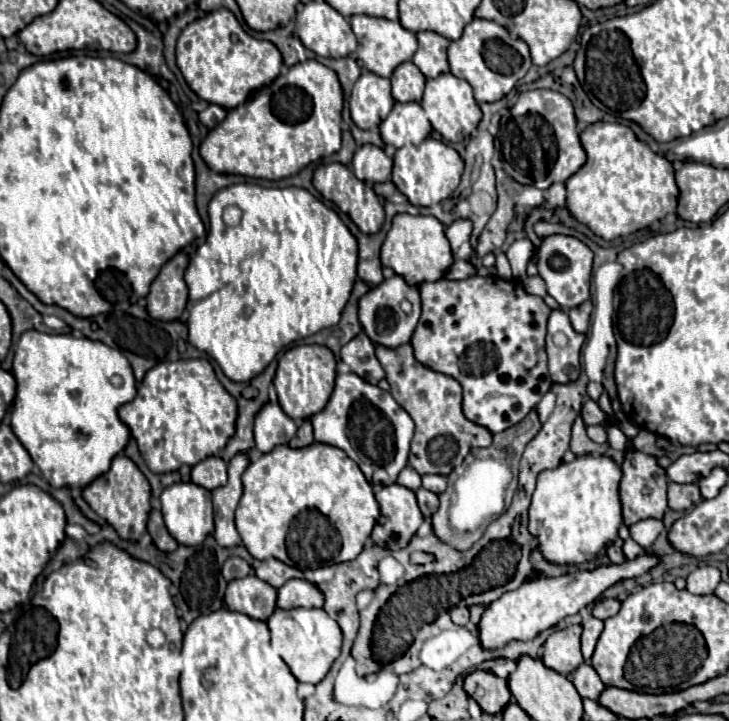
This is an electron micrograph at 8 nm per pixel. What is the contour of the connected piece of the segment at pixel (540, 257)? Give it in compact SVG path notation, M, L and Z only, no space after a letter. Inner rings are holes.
M547 235L541 239L539 247L533 251L535 265L539 271L539 277L547 285L547 293L567 309L573 309L581 305L583 301L589 299L589 289L591 289L591 269L593 269L593 251L579 241L573 235Z

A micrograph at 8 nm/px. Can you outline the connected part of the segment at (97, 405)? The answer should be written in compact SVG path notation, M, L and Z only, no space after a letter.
M31 329L23 333L17 343L13 377L17 381L17 395L11 411L11 429L29 451L41 475L53 487L83 489L95 477L107 473L111 459L121 453L129 441L129 427L117 415L117 409L129 403L137 393L129 361L117 349L101 341L75 337L71 333L41 333Z

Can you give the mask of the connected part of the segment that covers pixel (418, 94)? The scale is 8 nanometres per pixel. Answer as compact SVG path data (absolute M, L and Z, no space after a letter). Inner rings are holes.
M405 61L403 65L399 65L391 75L391 83L393 83L395 101L401 101L401 103L421 101L425 77L413 61Z

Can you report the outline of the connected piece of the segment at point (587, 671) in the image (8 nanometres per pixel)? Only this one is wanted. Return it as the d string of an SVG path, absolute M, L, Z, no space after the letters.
M587 663L579 665L579 669L575 669L571 683L575 685L577 693L581 697L587 697L587 699L597 699L599 693L605 689L605 685L599 679L599 675L595 673L595 669L591 665L587 665Z

